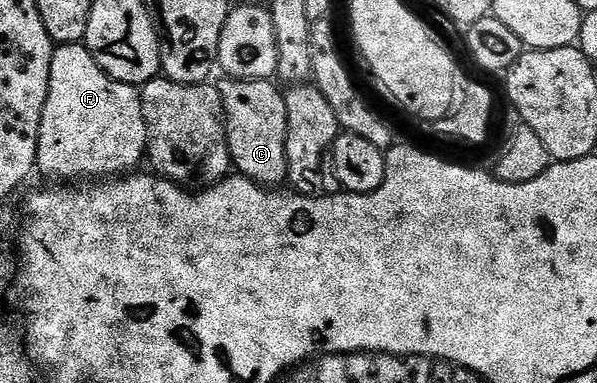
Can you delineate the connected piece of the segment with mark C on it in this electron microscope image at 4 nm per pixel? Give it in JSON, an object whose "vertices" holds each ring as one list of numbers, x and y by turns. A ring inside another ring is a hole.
{"vertices":[[226,79,223,82,218,85,218,90,224,99,226,134,233,168,260,186,285,186,288,175,288,111,283,90,278,90,279,86,273,80]]}

